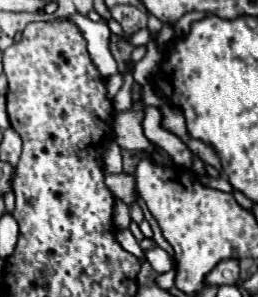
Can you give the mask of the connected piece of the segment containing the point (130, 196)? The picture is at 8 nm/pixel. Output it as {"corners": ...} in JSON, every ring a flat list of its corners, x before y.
{"corners":[[105,173,105,181,107,187,113,191,113,195,117,199,121,199,123,203,127,203,131,207,131,203,137,201,137,191,135,191,135,175,133,173,119,173,119,175,111,175]]}

